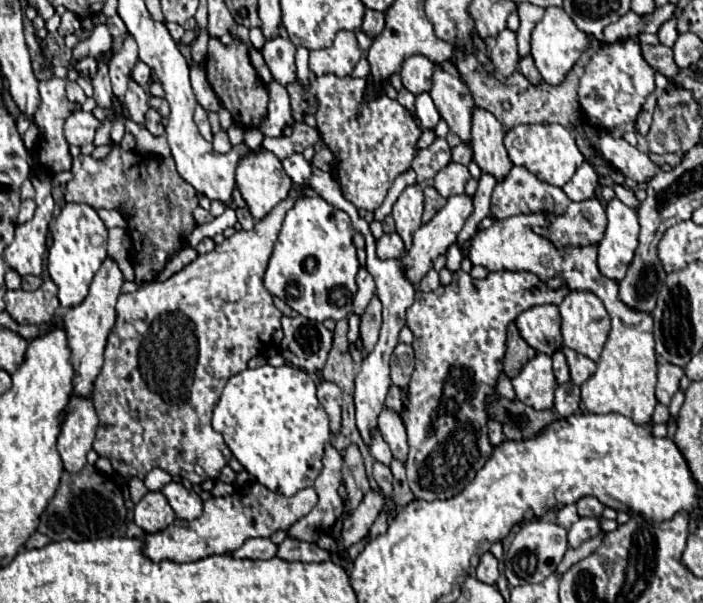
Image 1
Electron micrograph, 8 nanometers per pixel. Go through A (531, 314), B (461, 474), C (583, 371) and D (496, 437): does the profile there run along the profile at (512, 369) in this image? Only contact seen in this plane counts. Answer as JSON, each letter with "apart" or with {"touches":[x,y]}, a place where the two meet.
{"A":{"touches":[523,338]},"B":{"touches":[505,346]},"C":"apart","D":"apart"}

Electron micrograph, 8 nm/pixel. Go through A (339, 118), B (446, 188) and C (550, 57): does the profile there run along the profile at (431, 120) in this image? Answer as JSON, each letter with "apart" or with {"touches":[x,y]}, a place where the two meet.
{"A":{"touches":[418,122]},"B":"apart","C":"apart"}

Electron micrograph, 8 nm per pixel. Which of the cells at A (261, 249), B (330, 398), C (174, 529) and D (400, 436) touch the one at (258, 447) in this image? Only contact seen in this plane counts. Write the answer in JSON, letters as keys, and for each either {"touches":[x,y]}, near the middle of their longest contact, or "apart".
{"A":{"touches":[215,406]},"B":{"touches":[324,410]},"C":{"touches":[281,492]},"D":"apart"}

